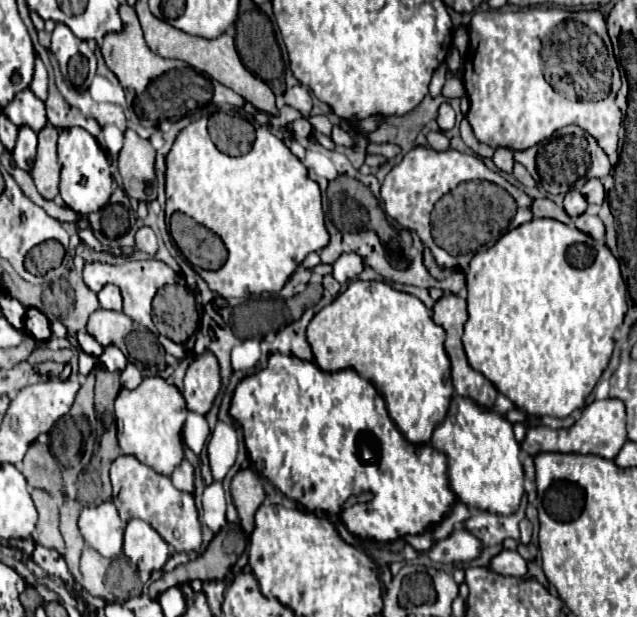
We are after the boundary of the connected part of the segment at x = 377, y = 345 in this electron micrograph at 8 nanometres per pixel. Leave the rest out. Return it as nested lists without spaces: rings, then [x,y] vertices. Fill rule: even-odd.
[[[355,280],[329,306],[319,310],[307,326],[307,342],[313,350],[317,366],[325,372],[351,368],[365,376],[381,392],[389,416],[411,444],[429,442],[433,428],[445,418],[453,396],[451,364],[443,348],[445,330],[437,326],[431,316],[431,310],[427,310],[419,298],[407,292],[399,292],[385,282]]]

